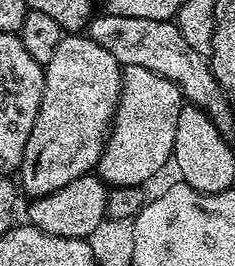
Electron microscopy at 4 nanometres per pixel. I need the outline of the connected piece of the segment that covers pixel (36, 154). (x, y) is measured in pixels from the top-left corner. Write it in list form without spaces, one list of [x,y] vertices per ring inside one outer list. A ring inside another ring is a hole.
[[[84,33],[65,34],[56,47],[52,59],[44,66],[43,73],[45,85],[40,111],[37,112],[36,122],[33,124],[31,134],[28,135],[24,155],[18,168],[21,190],[23,187],[32,199],[56,192],[80,176],[89,174],[97,166],[109,137],[114,113],[118,109],[114,97],[122,96],[122,66],[114,55],[109,54],[104,47],[100,47],[95,40]],[[66,121],[78,121],[78,125],[86,121],[86,129],[66,129]],[[74,133],[86,133],[86,141],[74,141]]]

